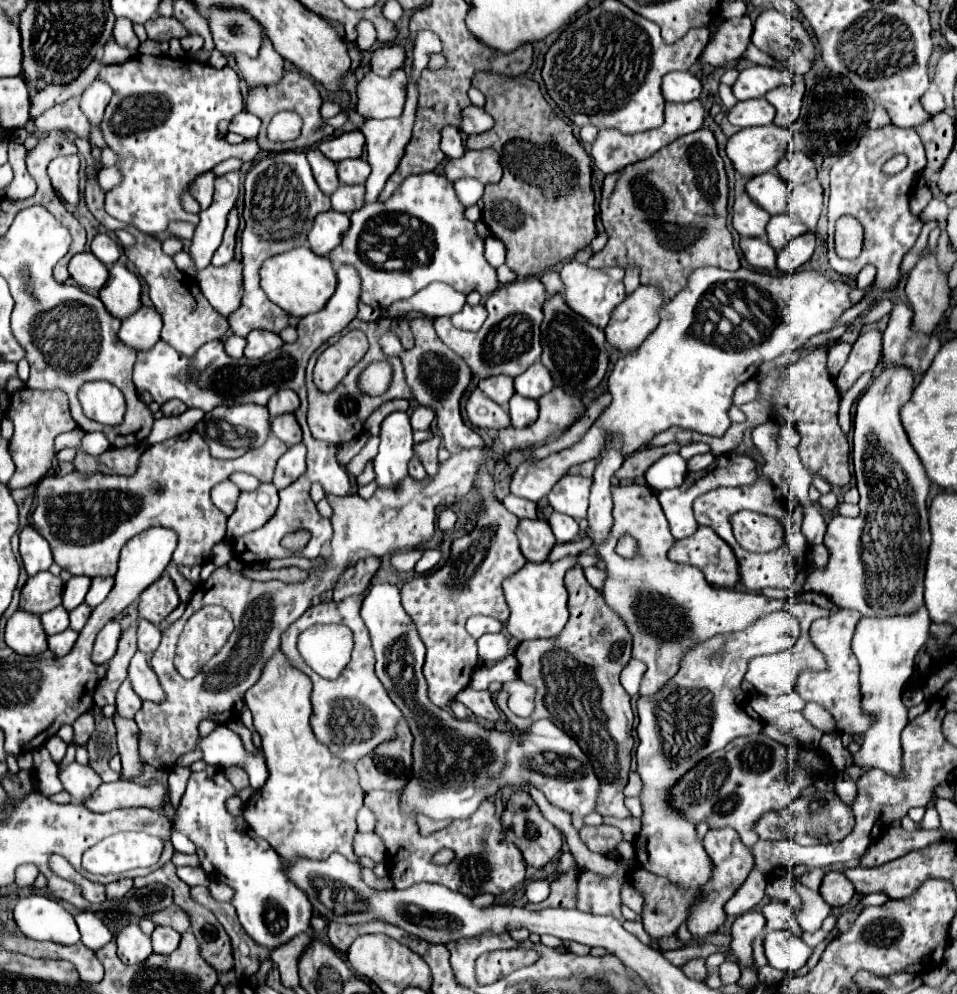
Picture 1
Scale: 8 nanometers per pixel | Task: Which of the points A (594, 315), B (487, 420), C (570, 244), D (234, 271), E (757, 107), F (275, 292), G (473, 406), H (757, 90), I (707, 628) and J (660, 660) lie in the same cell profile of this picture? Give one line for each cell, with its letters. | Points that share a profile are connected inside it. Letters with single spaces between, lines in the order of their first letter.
A
B G
C
D
E
F
H
I J

